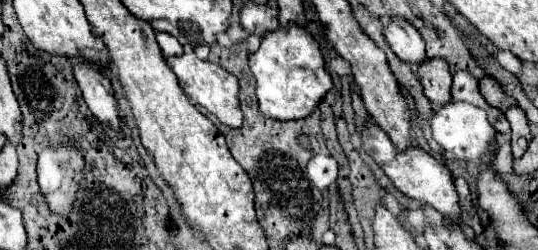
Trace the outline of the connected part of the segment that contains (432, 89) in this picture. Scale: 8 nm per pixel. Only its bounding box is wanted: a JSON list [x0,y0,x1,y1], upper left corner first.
[417,58,451,104]

